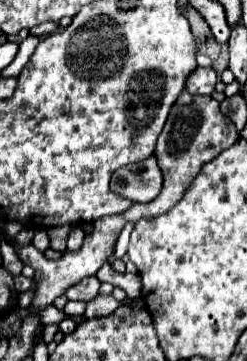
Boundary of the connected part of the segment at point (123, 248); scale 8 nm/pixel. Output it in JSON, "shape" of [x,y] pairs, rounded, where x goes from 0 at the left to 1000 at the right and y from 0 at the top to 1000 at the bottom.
{"shape":[[[514,615],[498,640],[490,640],[482,651],[482,662],[474,665],[466,695],[462,695],[462,717],[486,720],[514,701],[526,651],[543,634],[543,620],[530,615]]]}

